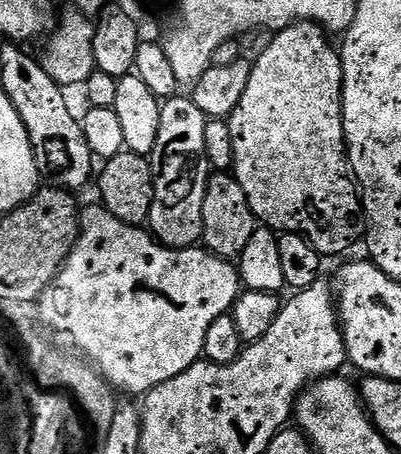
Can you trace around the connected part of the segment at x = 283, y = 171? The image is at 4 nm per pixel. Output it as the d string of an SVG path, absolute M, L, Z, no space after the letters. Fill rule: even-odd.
M297 22L279 29L276 36L264 48L264 53L252 64L250 82L246 86L246 94L242 94L242 102L233 110L228 125L234 146L234 175L236 181L246 190L246 198L250 202L252 212L261 225L267 226L277 233L296 232L304 236L316 248L321 257L336 256L344 252L356 239L366 232L366 213L359 184L348 162L348 143L344 140L344 75L340 53L328 41L329 33L315 22Z

